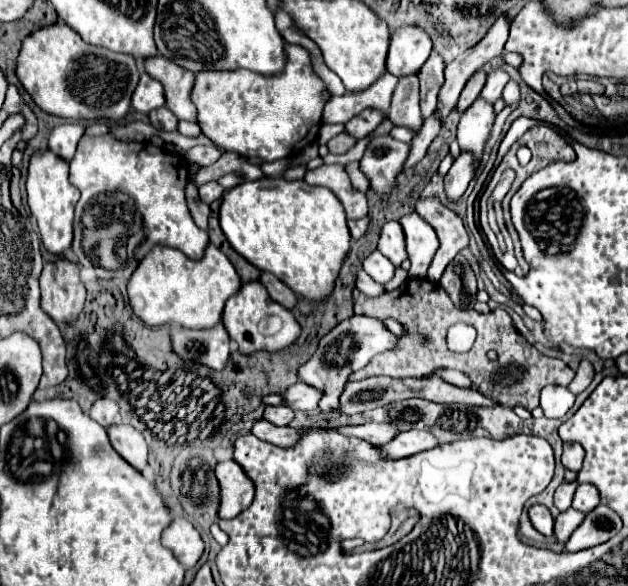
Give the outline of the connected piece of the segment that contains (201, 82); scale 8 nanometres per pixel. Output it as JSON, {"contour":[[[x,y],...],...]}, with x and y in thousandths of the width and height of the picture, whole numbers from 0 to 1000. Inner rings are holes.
{"contour":[[[454,78],[454,116],[447,126],[419,130],[400,119],[317,119],[304,154],[320,225],[349,253],[396,270],[435,276],[463,270],[505,239],[518,181],[518,143],[502,130],[492,89],[482,78]]]}

